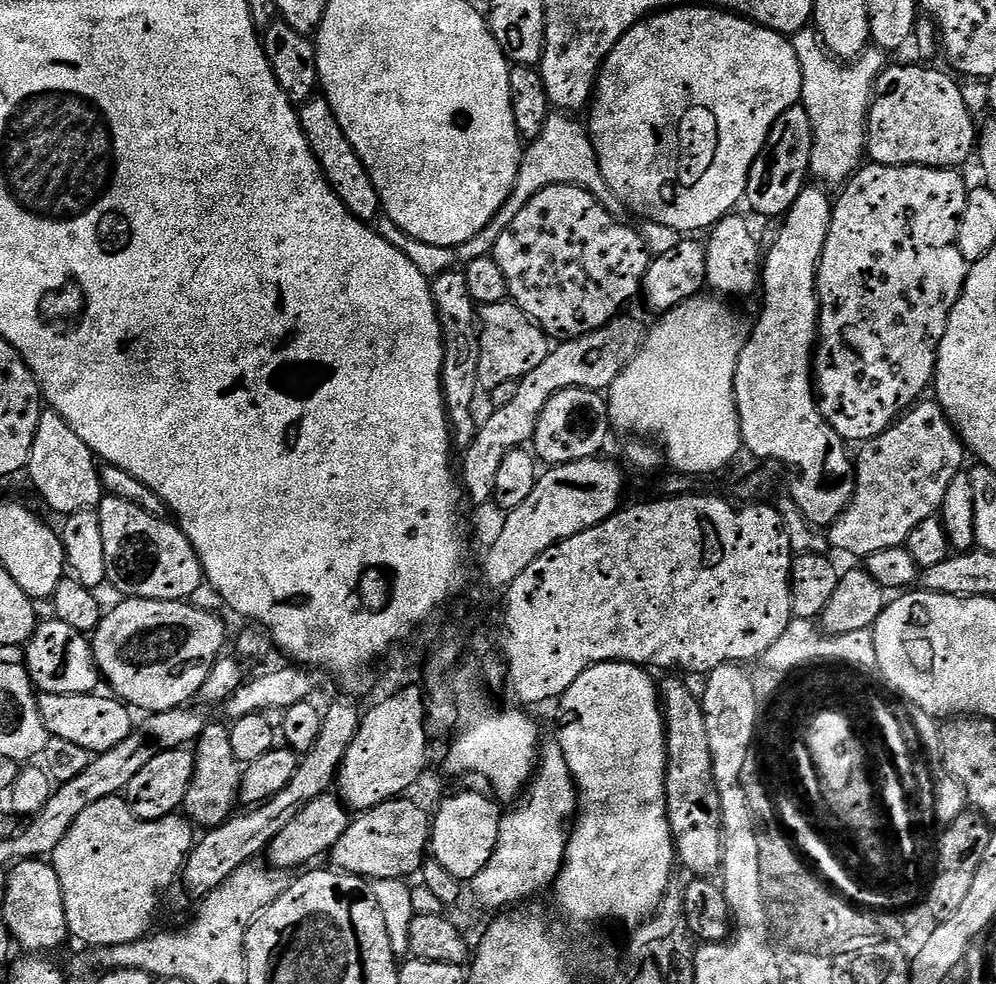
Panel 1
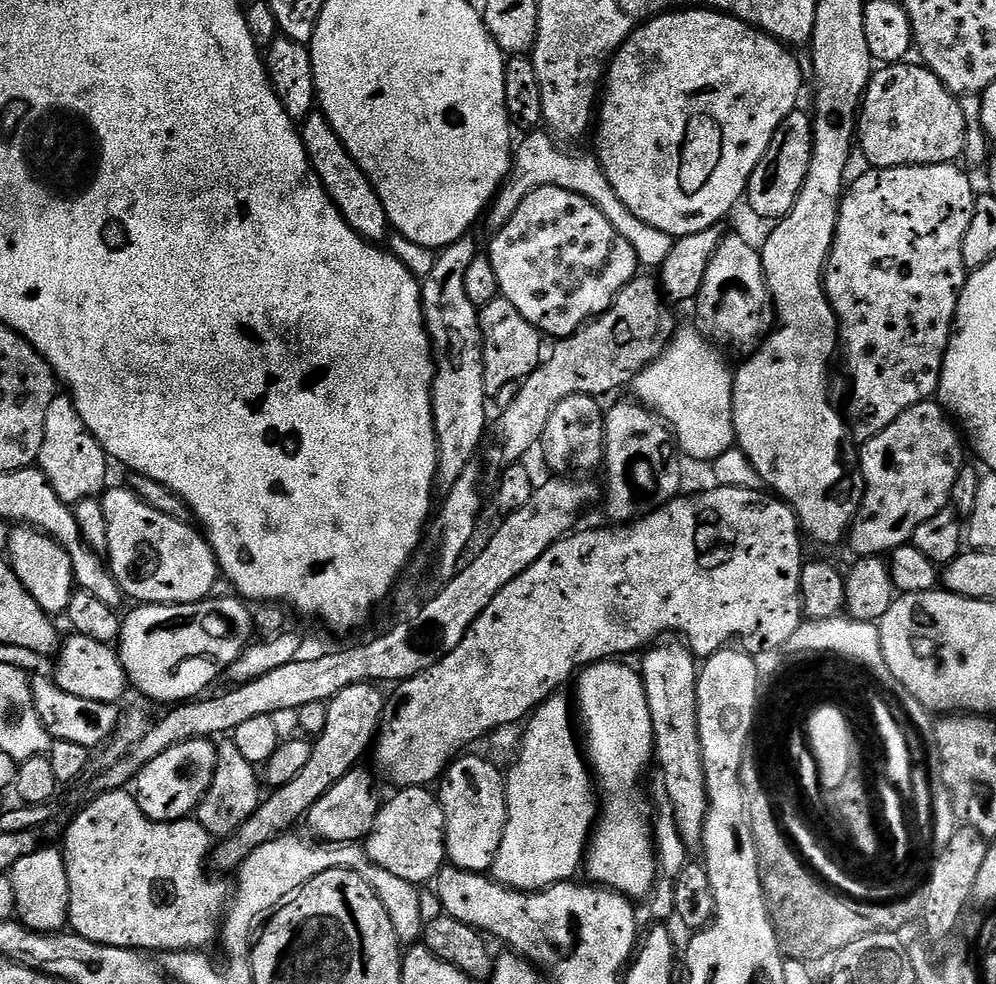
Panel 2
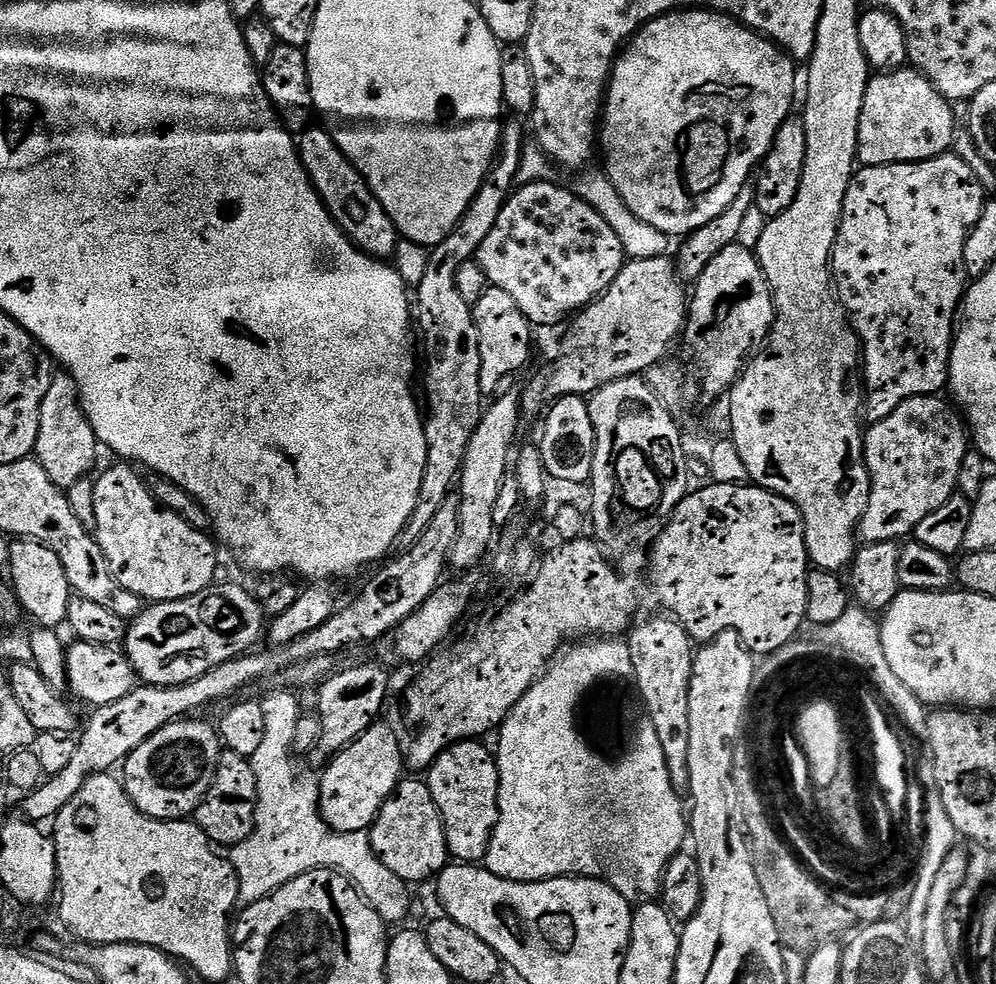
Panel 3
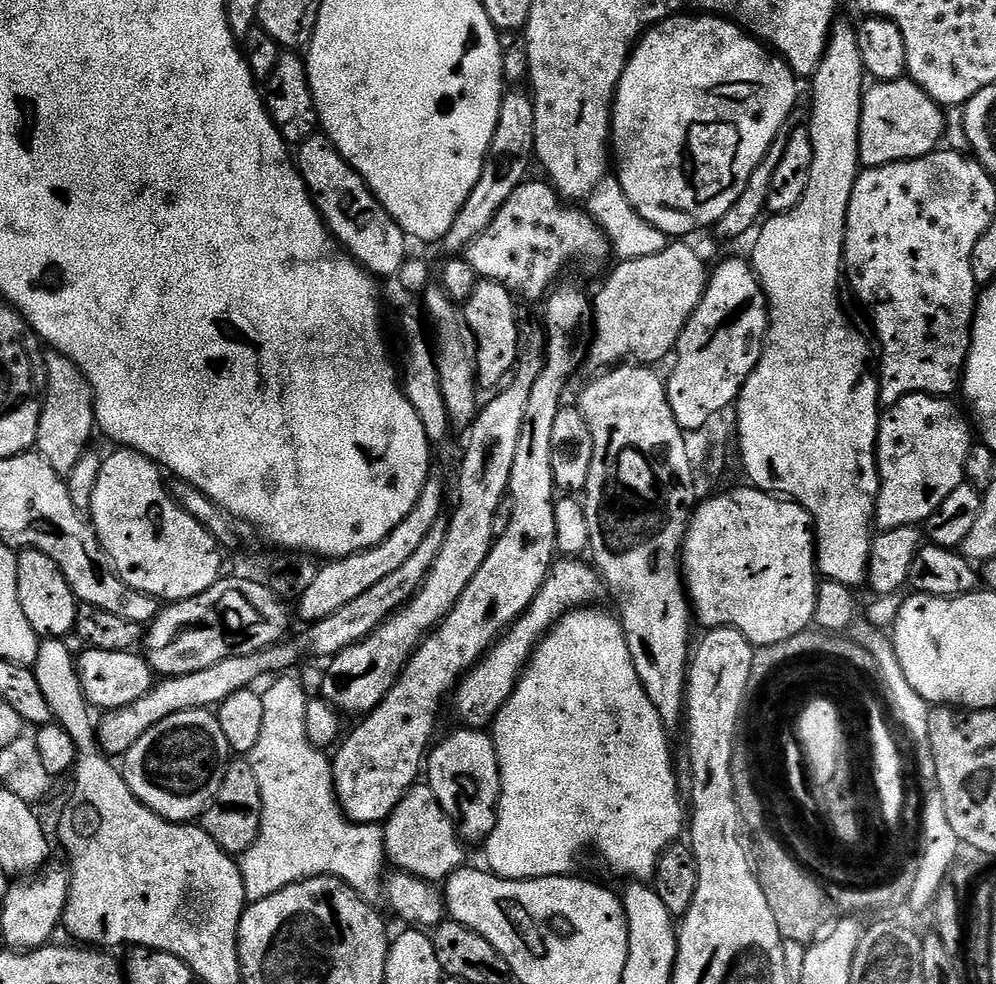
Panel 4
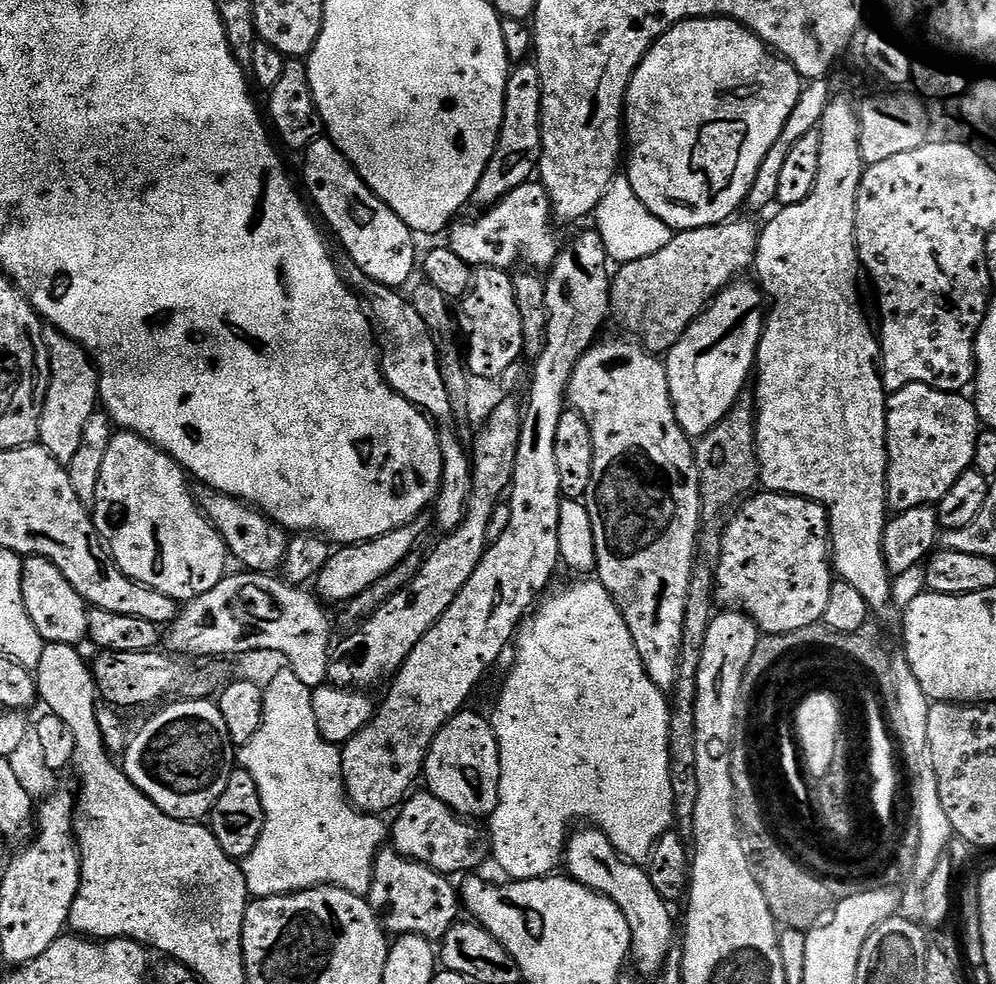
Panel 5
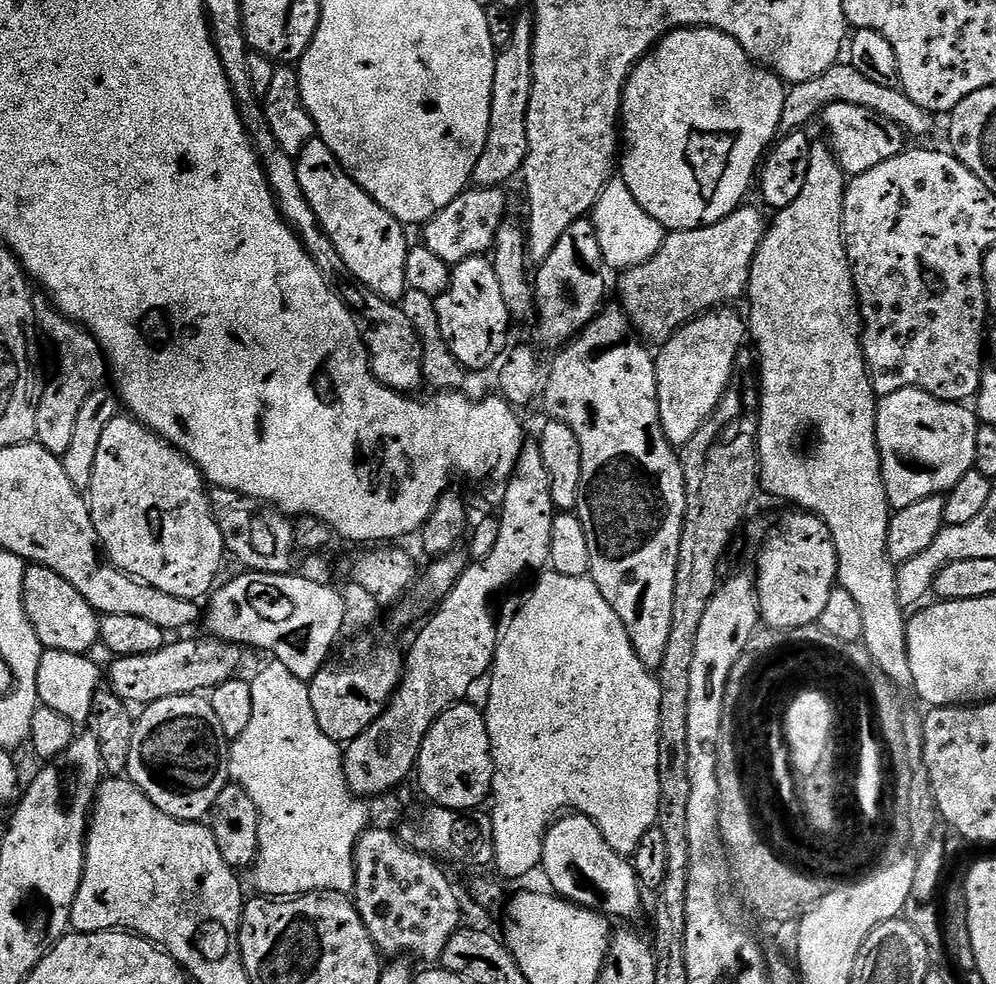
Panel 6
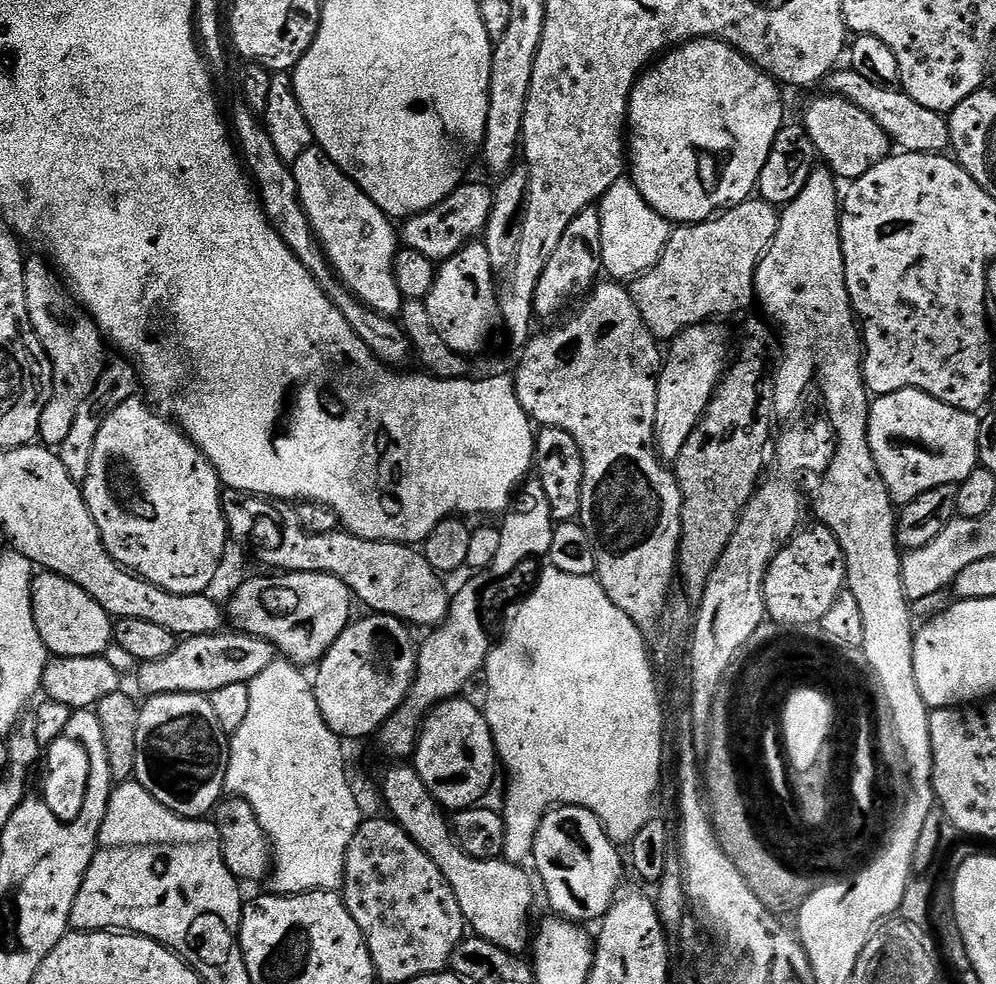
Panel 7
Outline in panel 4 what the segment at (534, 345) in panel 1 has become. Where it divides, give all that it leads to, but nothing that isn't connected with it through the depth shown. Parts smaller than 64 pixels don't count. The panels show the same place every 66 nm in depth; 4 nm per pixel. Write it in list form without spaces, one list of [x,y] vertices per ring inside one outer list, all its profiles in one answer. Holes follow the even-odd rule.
[[[481,279],[463,305],[464,317],[476,339],[476,383],[481,389],[493,390],[501,377],[516,367],[522,320],[516,317],[515,303],[507,288],[493,280]]]

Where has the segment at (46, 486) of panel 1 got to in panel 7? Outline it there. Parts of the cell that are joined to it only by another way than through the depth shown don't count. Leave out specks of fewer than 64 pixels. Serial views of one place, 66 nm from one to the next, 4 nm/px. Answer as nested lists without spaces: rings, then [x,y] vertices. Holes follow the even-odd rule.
[[[29,259],[24,265],[24,285],[30,322],[52,364],[52,386],[42,410],[39,439],[45,445],[58,446],[66,442],[66,437],[74,426],[74,414],[78,414],[78,406],[86,402],[104,373],[106,340],[100,327],[84,311],[80,301],[61,283],[57,273],[45,264],[40,260]]]

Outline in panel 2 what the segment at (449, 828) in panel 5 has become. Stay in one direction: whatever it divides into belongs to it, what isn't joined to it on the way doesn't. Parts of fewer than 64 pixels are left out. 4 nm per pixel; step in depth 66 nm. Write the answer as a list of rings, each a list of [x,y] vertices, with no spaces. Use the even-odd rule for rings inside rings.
[[[424,786],[393,791],[393,796],[381,803],[362,844],[373,864],[417,886],[434,881],[446,864],[442,806],[439,799],[428,792],[431,791]]]

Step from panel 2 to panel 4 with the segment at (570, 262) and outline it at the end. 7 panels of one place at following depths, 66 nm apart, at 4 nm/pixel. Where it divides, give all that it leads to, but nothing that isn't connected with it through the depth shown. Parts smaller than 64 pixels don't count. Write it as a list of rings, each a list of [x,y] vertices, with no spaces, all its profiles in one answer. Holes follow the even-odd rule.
[[[531,180],[506,198],[506,206],[498,210],[494,222],[467,248],[466,259],[477,277],[498,282],[521,301],[543,301],[571,260],[577,260],[588,272],[596,272],[610,257],[610,245],[583,207],[566,206],[551,184]]]

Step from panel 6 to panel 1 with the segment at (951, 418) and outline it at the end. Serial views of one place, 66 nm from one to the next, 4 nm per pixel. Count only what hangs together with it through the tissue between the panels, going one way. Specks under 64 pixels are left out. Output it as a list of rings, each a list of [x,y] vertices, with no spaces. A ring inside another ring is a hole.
[[[920,402],[907,414],[900,417],[891,428],[887,428],[875,440],[867,441],[860,452],[860,460],[855,461],[856,489],[848,508],[827,529],[828,543],[840,552],[849,552],[852,556],[866,558],[870,554],[878,554],[878,550],[890,550],[908,543],[908,536],[918,526],[918,522],[926,522],[926,518],[939,513],[942,502],[946,498],[946,490],[950,490],[950,482],[965,467],[966,449],[964,441],[956,435],[956,429],[948,421],[939,404]]]

